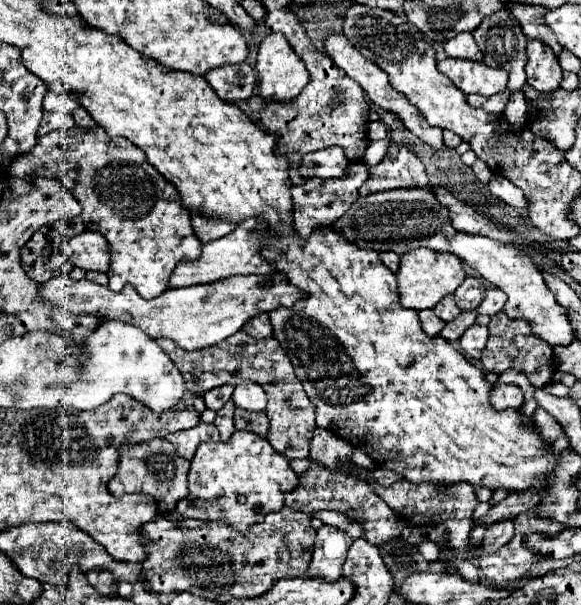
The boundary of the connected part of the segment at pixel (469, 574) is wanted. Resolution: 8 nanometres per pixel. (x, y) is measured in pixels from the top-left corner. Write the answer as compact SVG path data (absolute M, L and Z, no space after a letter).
M462 560L456 561L453 565L454 567L457 567L459 574L467 580L474 583L479 581L478 568L472 562Z

